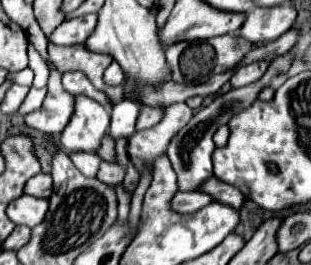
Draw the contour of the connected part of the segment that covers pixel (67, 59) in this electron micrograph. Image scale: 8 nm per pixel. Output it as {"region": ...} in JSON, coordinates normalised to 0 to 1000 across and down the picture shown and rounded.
{"region":[[[158,166],[158,219],[170,226],[170,242],[196,272],[260,264],[293,302],[293,317],[305,332],[350,355],[363,392],[395,377],[395,340],[389,332],[344,332],[331,317],[331,272],[357,234],[350,211],[325,211],[318,196],[286,196],[286,181],[273,181],[267,166],[235,166],[235,174]]]}

